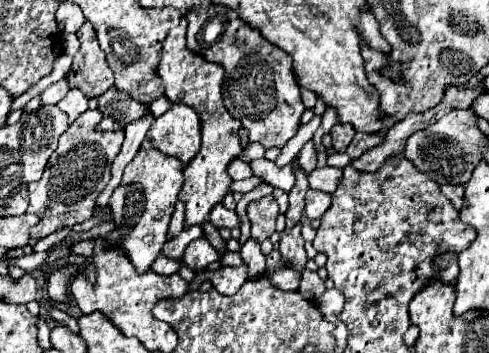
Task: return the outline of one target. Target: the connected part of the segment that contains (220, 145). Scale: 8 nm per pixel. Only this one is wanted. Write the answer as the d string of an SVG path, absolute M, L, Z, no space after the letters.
M181 17L179 25L167 33L157 71L163 79L167 99L171 103L183 103L193 107L201 117L203 143L199 153L183 169L185 183L179 193L179 199L185 203L185 227L191 227L191 225L201 225L203 221L207 221L209 211L217 203L221 203L223 197L229 193L231 179L227 177L227 165L231 159L241 155L241 143L237 137L237 129L241 127L241 121L235 119L223 105L221 85L223 85L225 69L219 63L209 63L201 55L189 51L185 43L185 29L187 29L187 19Z

